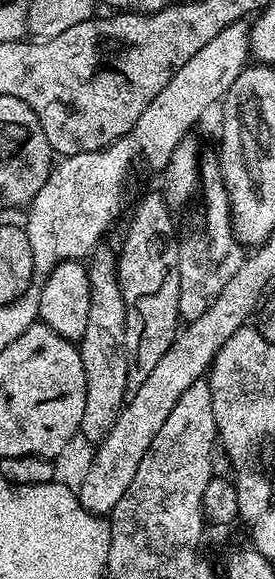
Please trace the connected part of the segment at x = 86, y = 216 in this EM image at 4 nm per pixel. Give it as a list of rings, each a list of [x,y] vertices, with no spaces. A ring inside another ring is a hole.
[[[239,19],[221,29],[201,53],[189,57],[189,61],[173,73],[169,85],[149,101],[145,113],[137,117],[137,125],[133,125],[129,133],[100,151],[64,155],[52,166],[51,176],[29,204],[25,222],[29,249],[33,249],[36,280],[47,279],[59,263],[86,260],[104,242],[103,234],[123,207],[123,190],[127,187],[131,163],[143,158],[155,173],[162,172],[169,165],[169,157],[173,157],[173,149],[192,132],[191,126],[226,96],[233,81],[237,81],[243,68],[248,66],[250,54],[251,23]]]

